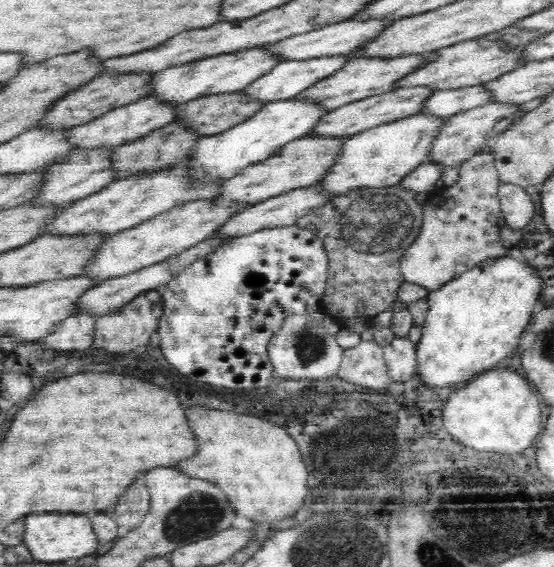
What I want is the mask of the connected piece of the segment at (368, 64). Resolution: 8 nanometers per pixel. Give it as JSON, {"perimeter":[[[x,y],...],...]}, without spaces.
{"perimeter":[[[430,49],[429,51],[417,53],[402,53],[398,56],[376,56],[366,55],[366,53],[351,53],[347,64],[344,64],[342,70],[336,72],[334,76],[320,80],[318,84],[308,87],[300,95],[312,95],[318,97],[328,109],[332,110],[345,104],[354,102],[355,100],[363,99],[367,96],[376,96],[384,91],[396,89],[396,86],[411,76],[436,62],[440,56],[440,49]]]}

